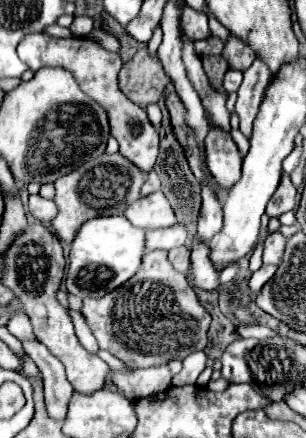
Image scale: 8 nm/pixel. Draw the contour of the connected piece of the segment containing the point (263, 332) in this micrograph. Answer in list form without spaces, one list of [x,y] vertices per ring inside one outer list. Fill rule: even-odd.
[[[261,325],[238,326],[236,332],[238,332],[242,338],[256,338],[258,340],[266,340],[266,338],[273,338],[278,335],[276,331]]]

